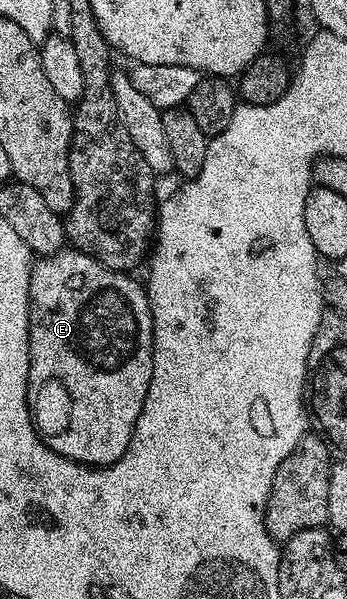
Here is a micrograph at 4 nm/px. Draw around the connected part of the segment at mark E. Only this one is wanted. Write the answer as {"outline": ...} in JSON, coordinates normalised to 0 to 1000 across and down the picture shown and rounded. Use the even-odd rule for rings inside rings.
{"outline":[[[202,411],[182,412],[179,419],[156,421],[144,427],[101,432],[86,449],[86,616],[75,646],[75,671],[86,676],[86,699],[95,701],[121,736],[153,755],[199,768],[216,768],[222,775],[256,775],[262,781],[308,781],[349,765],[357,751],[369,751],[369,738],[380,731],[392,698],[403,698],[403,684],[415,678],[415,664],[438,638],[444,526],[432,516],[432,501],[421,494],[418,479],[401,469],[395,474],[386,464],[383,459],[323,451],[277,431]]]}

